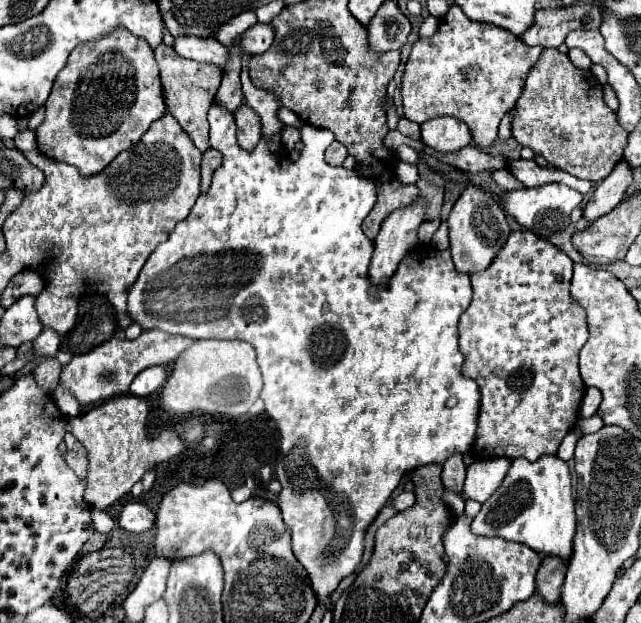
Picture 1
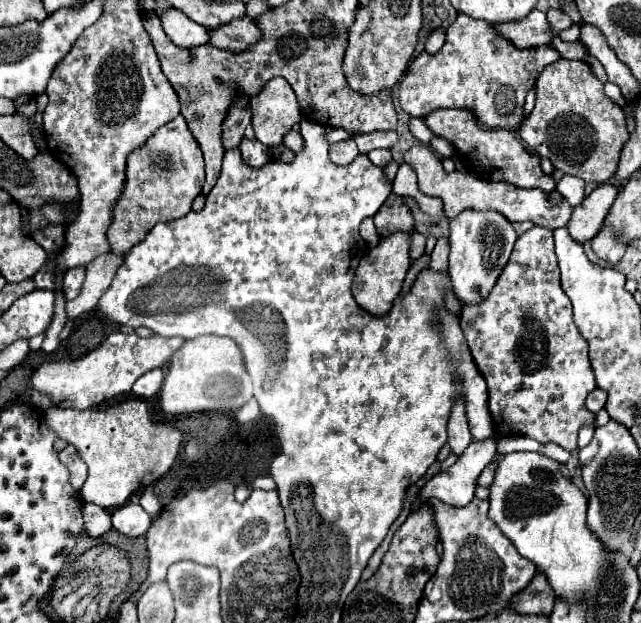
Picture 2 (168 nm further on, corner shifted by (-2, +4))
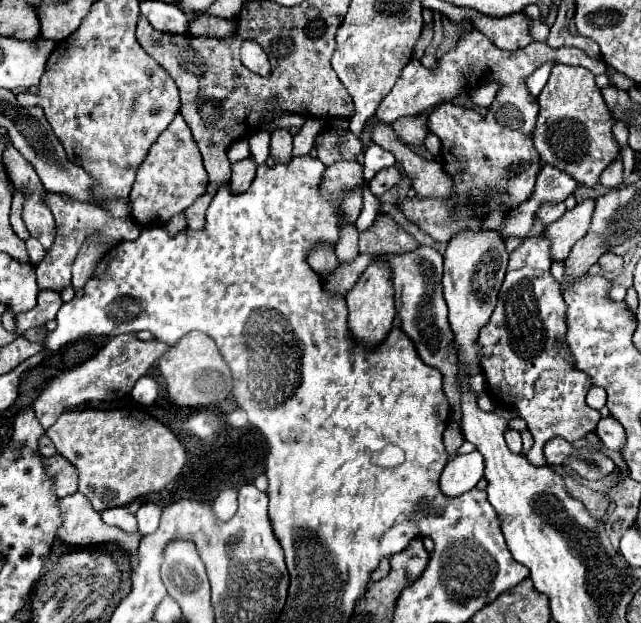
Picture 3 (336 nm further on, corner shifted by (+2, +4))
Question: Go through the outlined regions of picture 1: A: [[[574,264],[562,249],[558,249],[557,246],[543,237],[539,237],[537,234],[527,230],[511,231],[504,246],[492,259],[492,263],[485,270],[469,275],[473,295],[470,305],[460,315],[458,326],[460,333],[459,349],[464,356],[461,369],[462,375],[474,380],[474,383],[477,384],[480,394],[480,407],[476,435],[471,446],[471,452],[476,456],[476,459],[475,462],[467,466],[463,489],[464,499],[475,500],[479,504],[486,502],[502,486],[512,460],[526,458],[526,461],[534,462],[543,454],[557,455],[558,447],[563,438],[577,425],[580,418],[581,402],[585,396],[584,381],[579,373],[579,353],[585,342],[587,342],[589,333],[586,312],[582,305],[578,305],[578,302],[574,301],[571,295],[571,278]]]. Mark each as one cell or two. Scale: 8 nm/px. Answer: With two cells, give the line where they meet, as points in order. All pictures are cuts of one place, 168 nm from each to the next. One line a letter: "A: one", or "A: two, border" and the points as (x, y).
A: two, border (476, 458), (499, 456), (511, 460)

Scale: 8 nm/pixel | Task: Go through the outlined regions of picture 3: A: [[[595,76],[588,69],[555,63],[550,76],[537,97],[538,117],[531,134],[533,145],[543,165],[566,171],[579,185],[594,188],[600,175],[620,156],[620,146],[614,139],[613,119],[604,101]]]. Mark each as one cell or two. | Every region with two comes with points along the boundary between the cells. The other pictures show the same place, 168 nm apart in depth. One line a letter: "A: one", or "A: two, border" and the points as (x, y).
A: one

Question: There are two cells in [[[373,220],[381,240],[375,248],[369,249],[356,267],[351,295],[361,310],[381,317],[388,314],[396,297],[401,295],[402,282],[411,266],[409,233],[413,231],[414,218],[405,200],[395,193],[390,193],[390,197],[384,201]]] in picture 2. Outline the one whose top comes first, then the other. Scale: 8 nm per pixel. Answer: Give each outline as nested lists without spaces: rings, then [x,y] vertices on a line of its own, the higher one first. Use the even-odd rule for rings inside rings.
[[[390,193],[390,197],[384,201],[373,220],[381,238],[389,234],[413,231],[413,214],[409,206],[405,204],[405,200],[395,193]]]
[[[409,233],[389,234],[389,236],[381,238],[380,243],[375,248],[369,249],[361,258],[351,284],[351,295],[361,310],[365,310],[372,316],[381,317],[388,314],[396,297],[401,295],[402,282],[411,266],[409,249]]]

